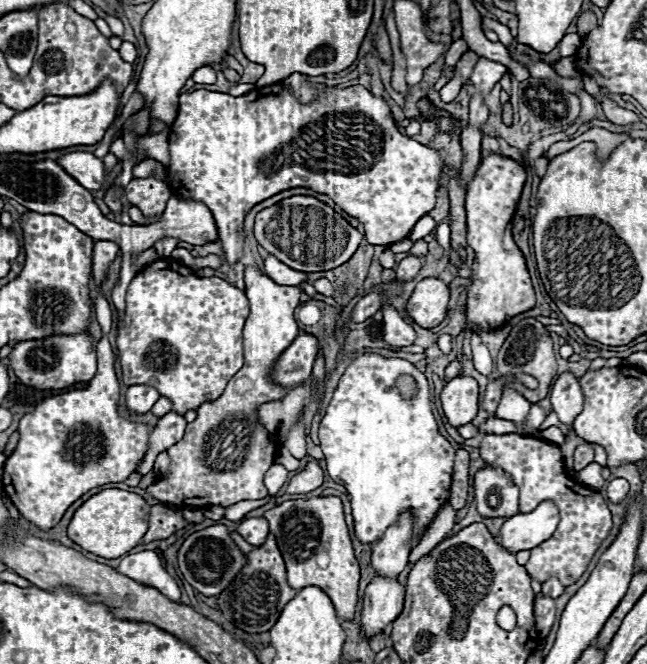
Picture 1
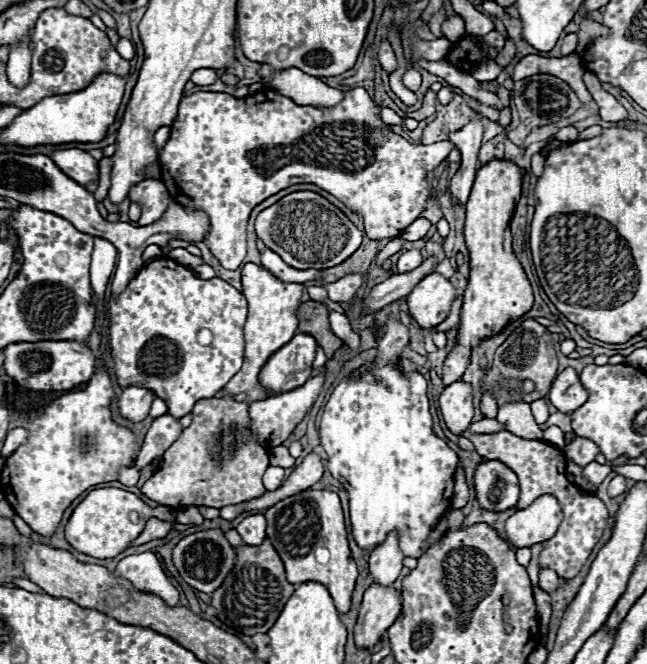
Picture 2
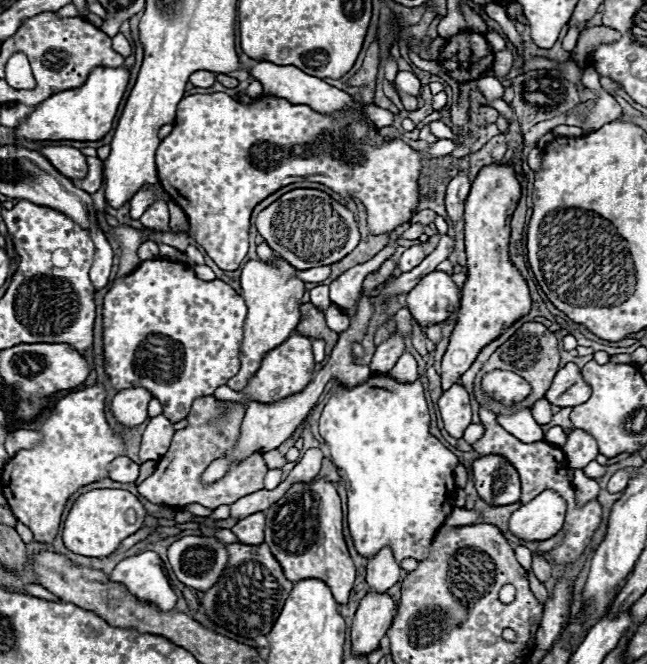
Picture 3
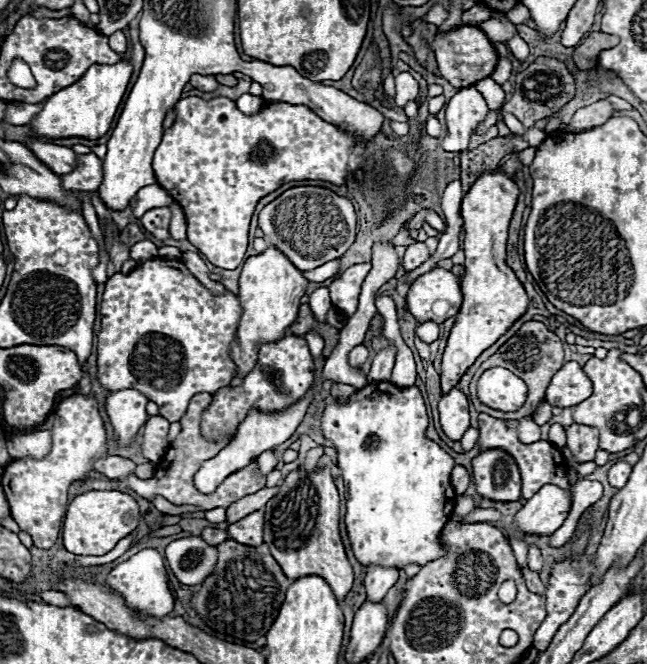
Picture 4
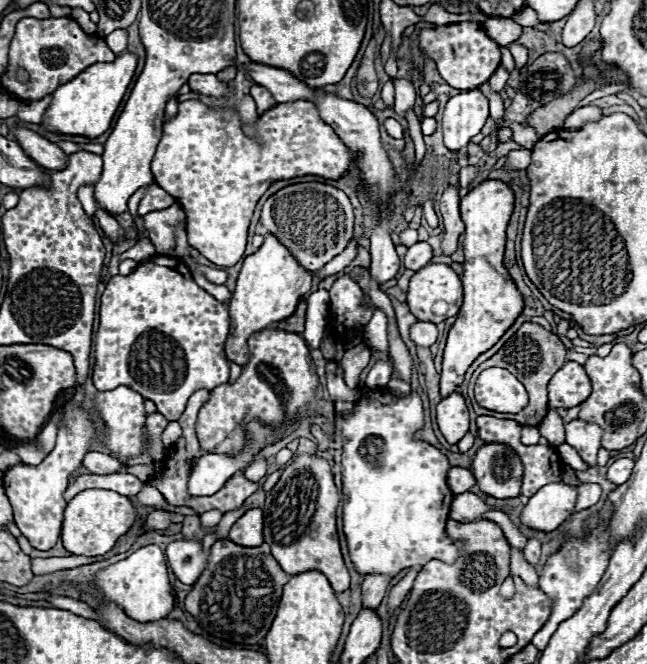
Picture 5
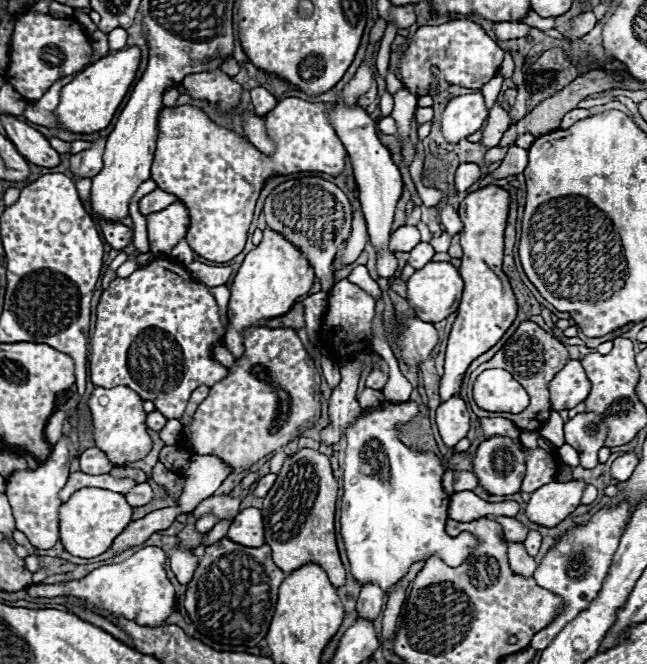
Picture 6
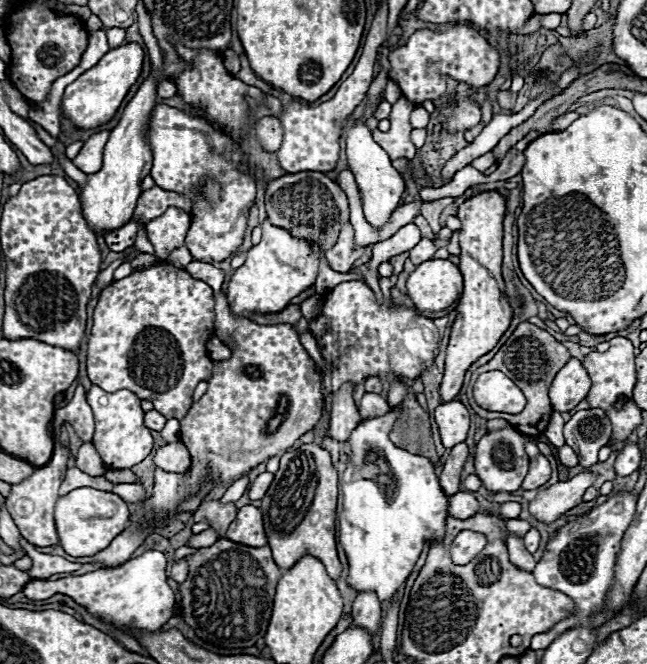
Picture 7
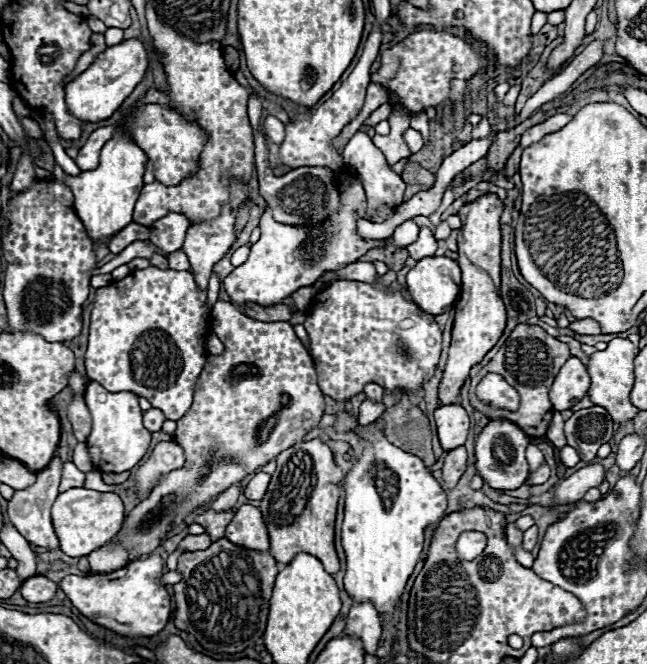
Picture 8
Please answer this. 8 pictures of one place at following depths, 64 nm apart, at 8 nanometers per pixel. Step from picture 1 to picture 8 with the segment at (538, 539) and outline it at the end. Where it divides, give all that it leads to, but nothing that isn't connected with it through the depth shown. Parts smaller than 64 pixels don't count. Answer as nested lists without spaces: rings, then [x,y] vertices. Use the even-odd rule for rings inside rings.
[[[598,462],[580,468],[570,478],[566,478],[564,482],[560,482],[556,486],[556,504],[552,504],[550,508],[580,500],[590,488],[596,488],[596,486],[600,486],[600,482],[604,482],[604,474],[606,474],[606,470]]]

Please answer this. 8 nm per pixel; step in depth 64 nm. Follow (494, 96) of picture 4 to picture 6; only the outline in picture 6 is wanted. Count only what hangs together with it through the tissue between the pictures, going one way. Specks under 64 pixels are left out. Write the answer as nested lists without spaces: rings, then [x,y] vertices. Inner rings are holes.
[[[494,104],[494,108],[489,111],[488,120],[486,120],[486,128],[482,132],[482,138],[480,138],[480,144],[484,148],[494,148],[498,146],[502,134],[508,130],[508,126],[512,124],[514,120],[504,112],[504,108],[500,104]]]

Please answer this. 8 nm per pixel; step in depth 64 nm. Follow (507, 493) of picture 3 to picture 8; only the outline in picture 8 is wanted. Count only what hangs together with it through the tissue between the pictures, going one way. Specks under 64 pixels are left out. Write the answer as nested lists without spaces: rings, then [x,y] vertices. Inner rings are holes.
[[[490,418],[490,422],[482,428],[476,436],[476,468],[478,474],[490,488],[498,490],[516,490],[528,478],[528,462],[526,462],[526,448],[530,444],[530,436],[522,432],[514,422],[506,418]]]

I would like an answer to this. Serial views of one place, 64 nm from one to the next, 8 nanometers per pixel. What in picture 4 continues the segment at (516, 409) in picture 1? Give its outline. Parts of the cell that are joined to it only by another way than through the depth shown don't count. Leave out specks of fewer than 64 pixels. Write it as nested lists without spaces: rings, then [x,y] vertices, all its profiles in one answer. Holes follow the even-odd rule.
[[[522,418],[522,420],[518,420],[518,436],[520,436],[520,442],[524,442],[524,444],[538,442],[540,426],[532,418]]]

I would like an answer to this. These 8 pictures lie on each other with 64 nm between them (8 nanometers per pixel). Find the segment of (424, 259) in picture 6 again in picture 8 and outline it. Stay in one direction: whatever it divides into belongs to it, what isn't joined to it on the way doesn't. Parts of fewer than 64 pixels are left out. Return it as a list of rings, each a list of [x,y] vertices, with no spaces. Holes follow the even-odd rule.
[[[426,226],[420,228],[420,234],[418,234],[416,242],[412,242],[412,244],[406,246],[408,254],[410,254],[414,260],[420,260],[422,256],[432,256],[432,254],[436,252],[436,248],[438,248],[438,246],[436,246],[436,238],[434,238],[434,234],[432,234]]]

